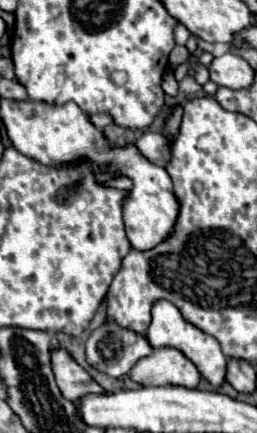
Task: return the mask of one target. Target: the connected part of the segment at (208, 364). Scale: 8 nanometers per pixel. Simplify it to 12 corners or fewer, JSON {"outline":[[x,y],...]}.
{"outline":[[167,299],[151,309],[151,347],[175,347],[215,387],[225,381],[217,339]]}

